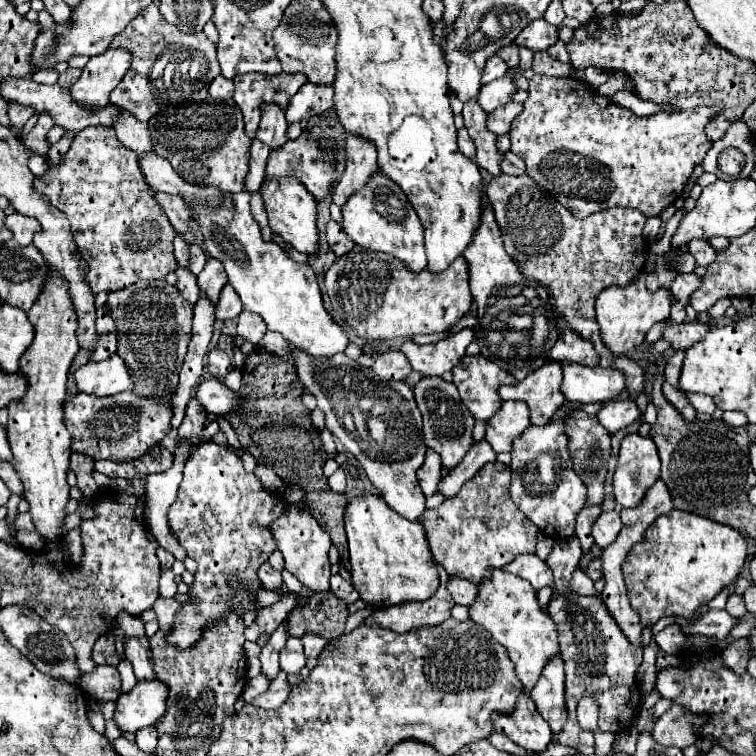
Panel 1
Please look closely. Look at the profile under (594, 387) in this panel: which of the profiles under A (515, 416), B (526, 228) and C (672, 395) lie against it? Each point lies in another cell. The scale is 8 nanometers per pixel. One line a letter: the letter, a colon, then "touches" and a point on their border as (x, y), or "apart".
A: apart
B: touches (618, 369)
C: apart

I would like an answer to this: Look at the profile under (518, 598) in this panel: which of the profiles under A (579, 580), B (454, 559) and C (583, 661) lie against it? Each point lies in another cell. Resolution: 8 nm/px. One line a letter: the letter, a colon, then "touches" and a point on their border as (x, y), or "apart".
A: apart
B: touches (489, 573)
C: touches (551, 620)

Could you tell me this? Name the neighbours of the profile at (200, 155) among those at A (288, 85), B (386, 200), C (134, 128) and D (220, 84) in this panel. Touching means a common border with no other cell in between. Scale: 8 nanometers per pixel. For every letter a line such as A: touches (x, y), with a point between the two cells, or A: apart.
A: touches (242, 117)
B: apart
C: touches (150, 137)
D: touches (216, 98)

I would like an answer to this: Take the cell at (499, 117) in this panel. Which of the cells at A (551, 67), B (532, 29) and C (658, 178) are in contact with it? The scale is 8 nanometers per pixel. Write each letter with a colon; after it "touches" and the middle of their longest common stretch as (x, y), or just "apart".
A: apart
B: apart
C: touches (514, 119)

